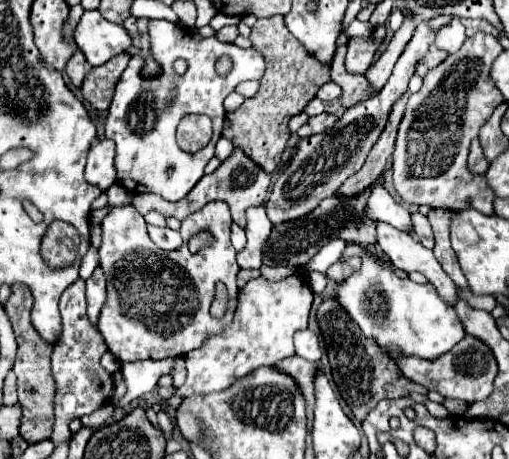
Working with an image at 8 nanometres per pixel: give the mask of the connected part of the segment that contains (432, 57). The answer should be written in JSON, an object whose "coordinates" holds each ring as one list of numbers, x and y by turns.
{"coordinates":[[431,46,431,48,429,48,429,52,427,52,427,56,417,64,417,74,423,78,431,68,439,66,445,58,447,58,447,54,445,54,445,52,441,52,437,46]]}

